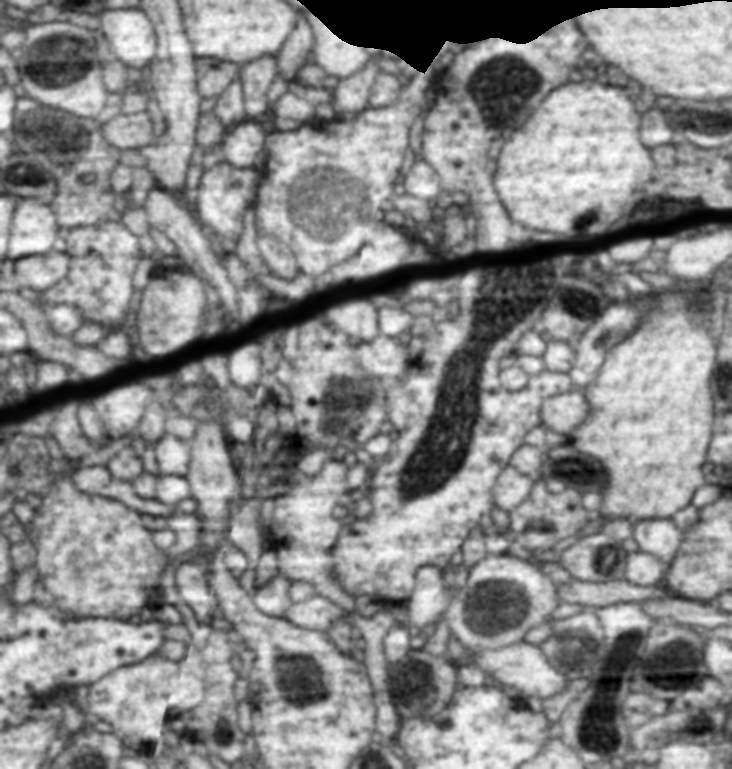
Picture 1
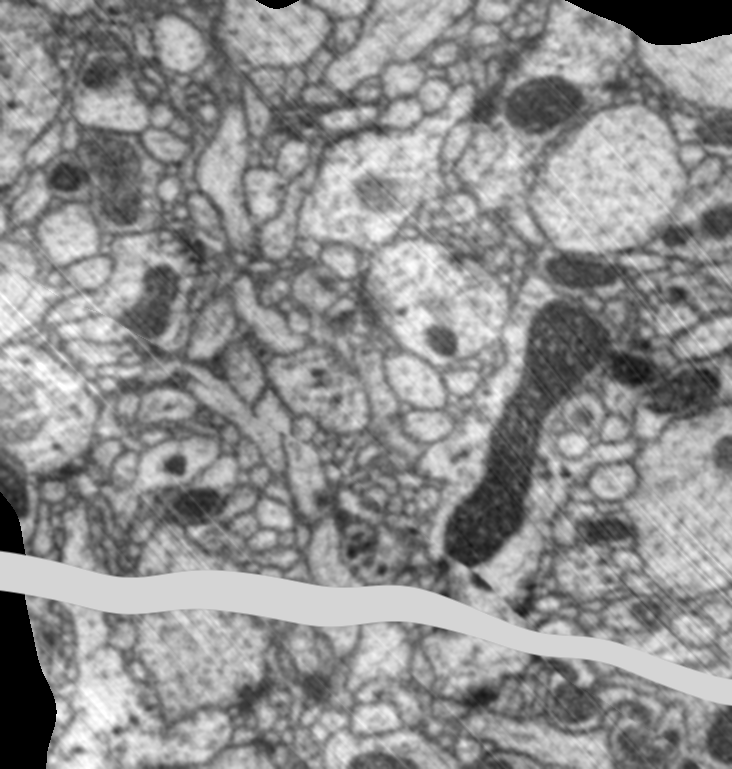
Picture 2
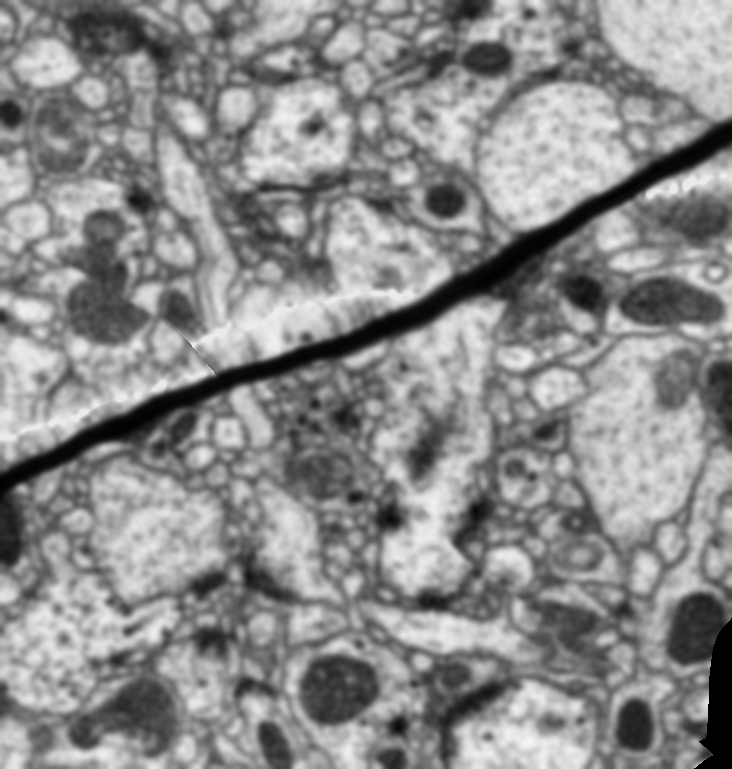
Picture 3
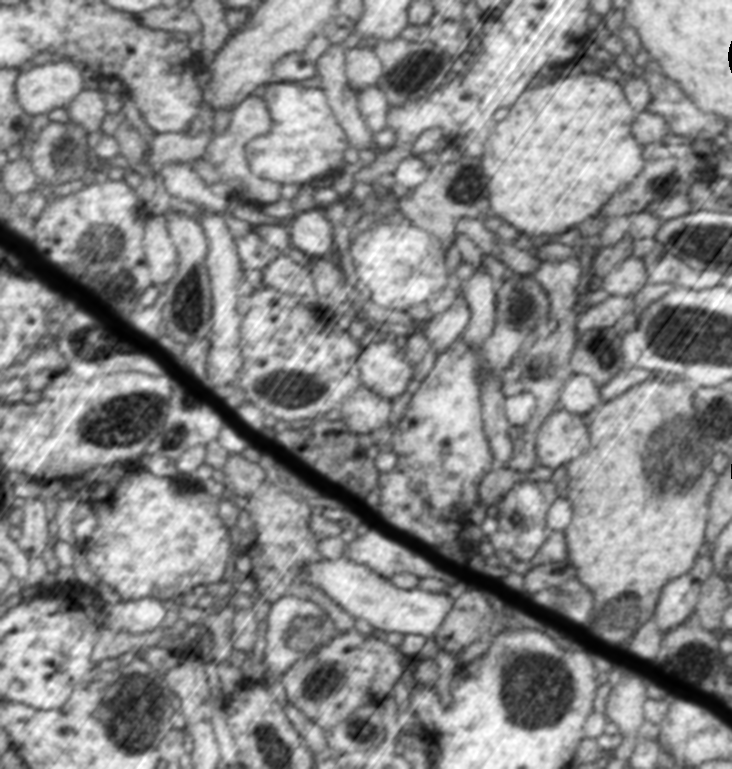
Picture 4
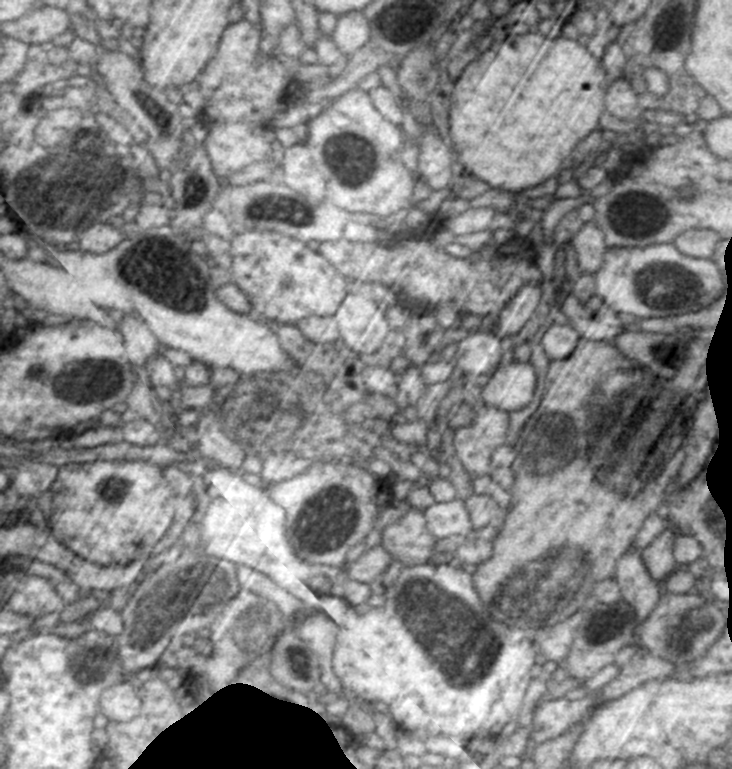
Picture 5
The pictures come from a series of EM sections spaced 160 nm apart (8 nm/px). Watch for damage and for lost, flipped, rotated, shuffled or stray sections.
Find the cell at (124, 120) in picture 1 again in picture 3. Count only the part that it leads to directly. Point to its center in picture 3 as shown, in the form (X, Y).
(94, 93)

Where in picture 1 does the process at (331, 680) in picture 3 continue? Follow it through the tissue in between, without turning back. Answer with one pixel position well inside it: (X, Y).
(313, 710)

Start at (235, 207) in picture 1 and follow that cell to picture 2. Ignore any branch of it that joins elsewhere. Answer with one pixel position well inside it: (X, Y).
(264, 189)

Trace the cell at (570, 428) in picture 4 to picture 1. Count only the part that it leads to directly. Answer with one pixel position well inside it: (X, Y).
(562, 415)

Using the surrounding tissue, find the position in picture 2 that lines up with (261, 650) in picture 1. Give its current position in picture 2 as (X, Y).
(339, 760)

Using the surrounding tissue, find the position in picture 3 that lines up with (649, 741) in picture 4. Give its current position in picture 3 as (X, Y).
(659, 765)

